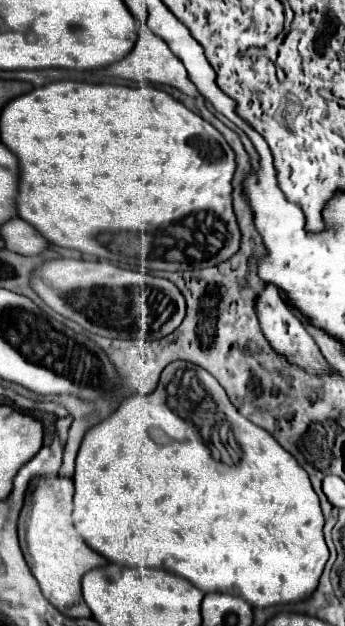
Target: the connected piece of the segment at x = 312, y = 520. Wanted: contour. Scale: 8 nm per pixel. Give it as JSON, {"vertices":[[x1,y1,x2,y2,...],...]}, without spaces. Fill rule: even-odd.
{"vertices":[[176,360,172,364,168,364,160,376,160,382,156,386,156,390,148,396,144,394,132,394,130,398,126,398,118,410,114,414,110,414,106,420,102,420,100,424,92,426,82,440,82,446,78,450,78,458,76,458,76,474,74,474,74,526,78,530,78,534,86,540,86,544,96,550,98,554,102,554,106,560,120,564,120,566,144,566,144,568,166,568,172,574,178,574,182,578,188,578,196,588,200,588,202,592,230,592,230,594,238,594,244,600,248,600,254,608,266,608,266,606,274,606,274,604,288,604,288,602,300,602,304,598,308,598,316,586,318,586,318,578,324,570,324,564,328,560,328,546,324,542,324,516,320,510,320,502,318,496,308,480,308,474,304,472,304,468,300,468,300,464,292,458,292,454,288,454,278,442,276,438,266,432,264,428,252,424,250,420,246,420,228,400,224,388,218,384,218,380,204,372,200,366,192,364,192,362,184,362,184,360],[200,406,212,406,214,412,222,412,226,416,226,422,238,442,238,446,242,448,242,456,240,462,216,462,212,458,210,448,206,446,206,442,202,440,200,428,192,422,192,418,182,418,180,412,176,408,200,408]]}

